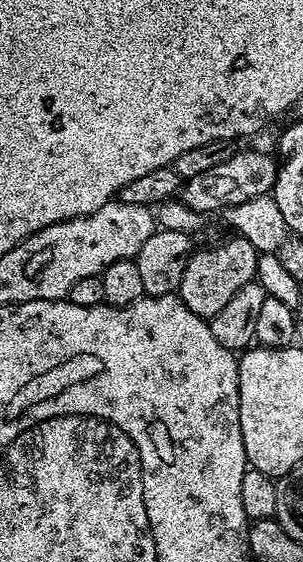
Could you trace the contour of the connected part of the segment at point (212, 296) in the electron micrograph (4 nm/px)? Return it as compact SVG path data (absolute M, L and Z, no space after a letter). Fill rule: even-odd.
M232 235L231 240L219 244L216 248L203 248L192 251L187 260L185 270L181 274L181 282L177 289L179 299L193 310L193 314L204 318L210 318L217 314L241 290L241 286L252 283L255 280L255 271L260 253L255 251L253 245L245 242L245 238Z

